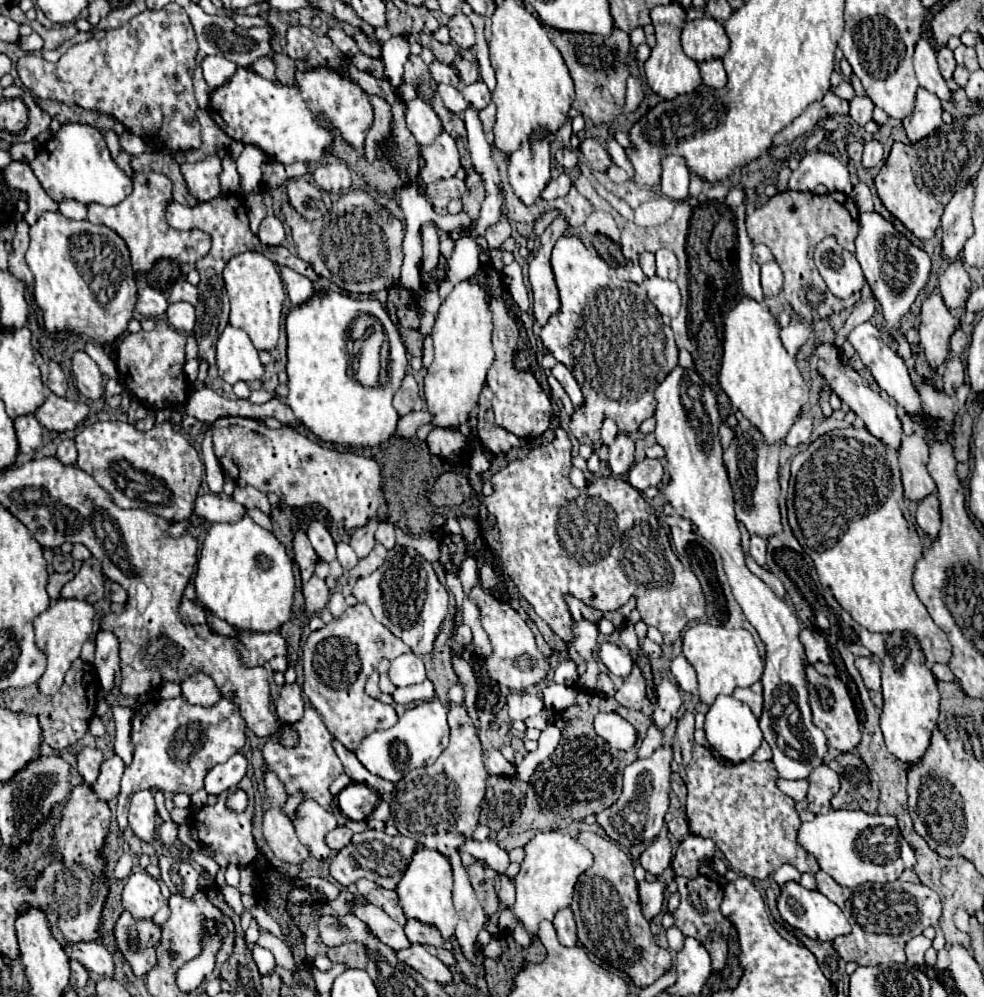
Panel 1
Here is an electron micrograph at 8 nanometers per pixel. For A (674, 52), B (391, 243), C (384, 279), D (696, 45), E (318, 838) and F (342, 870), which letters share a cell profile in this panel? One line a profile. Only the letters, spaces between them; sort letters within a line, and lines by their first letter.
A
B C
D
E
F

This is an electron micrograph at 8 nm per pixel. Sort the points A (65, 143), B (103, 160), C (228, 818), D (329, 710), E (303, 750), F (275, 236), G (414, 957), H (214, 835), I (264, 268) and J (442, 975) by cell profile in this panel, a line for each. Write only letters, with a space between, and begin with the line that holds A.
A B
C H
D
E
F
G J
I

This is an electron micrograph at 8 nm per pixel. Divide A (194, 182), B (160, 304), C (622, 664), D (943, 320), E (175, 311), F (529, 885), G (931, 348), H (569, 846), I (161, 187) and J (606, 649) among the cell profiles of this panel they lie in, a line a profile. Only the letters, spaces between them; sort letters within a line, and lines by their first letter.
A
B
C J
D G
E
F H
I

